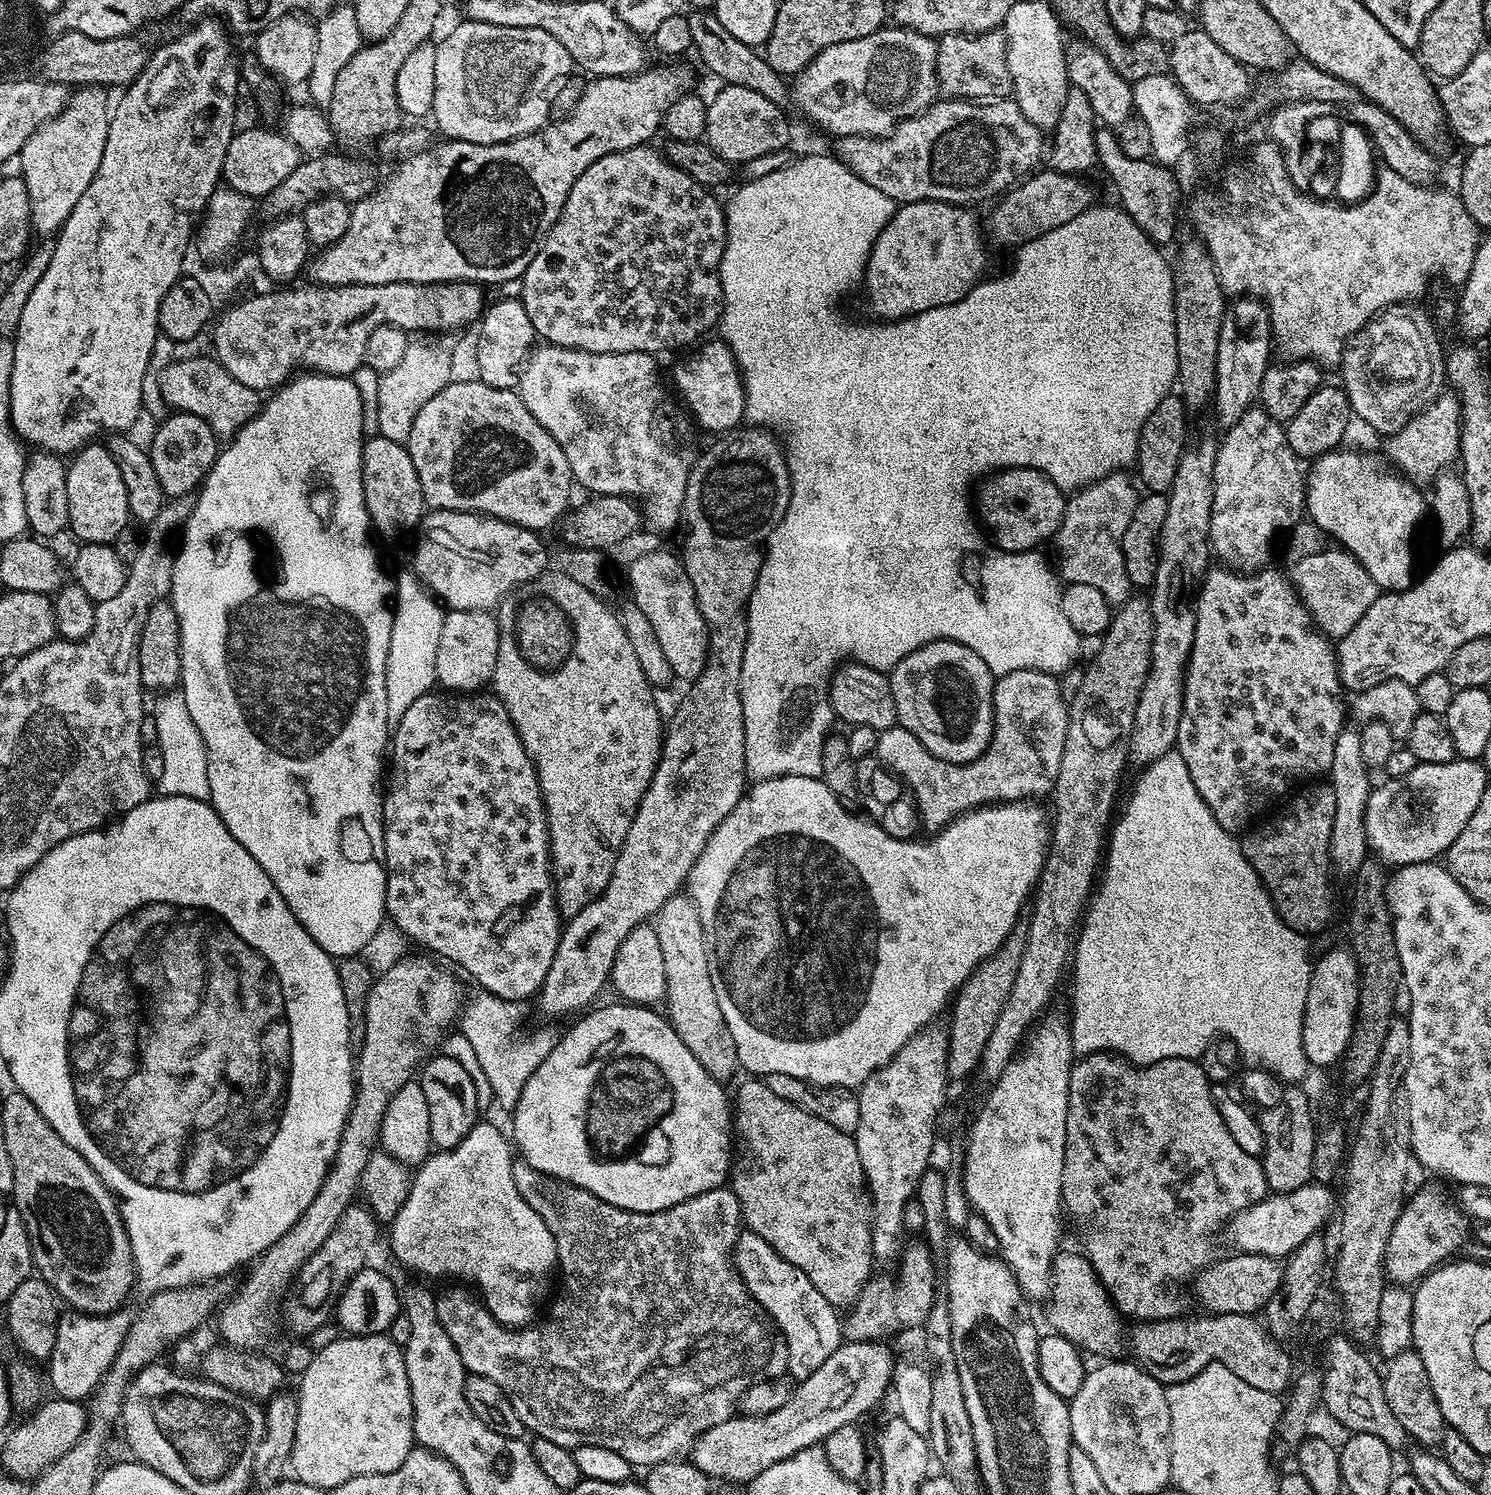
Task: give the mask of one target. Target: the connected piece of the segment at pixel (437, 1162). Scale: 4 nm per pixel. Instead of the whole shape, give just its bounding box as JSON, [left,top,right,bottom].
[390,1122,558,1330]

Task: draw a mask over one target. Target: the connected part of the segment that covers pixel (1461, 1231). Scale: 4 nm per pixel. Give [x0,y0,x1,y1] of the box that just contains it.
[1384,1188,1470,1286]

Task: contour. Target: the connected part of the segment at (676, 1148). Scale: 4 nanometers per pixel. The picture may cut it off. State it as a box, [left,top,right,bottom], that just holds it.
[510,1003,734,1212]

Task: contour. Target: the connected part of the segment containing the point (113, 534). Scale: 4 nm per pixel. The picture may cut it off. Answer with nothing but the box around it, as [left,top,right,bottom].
[66,442,129,544]

